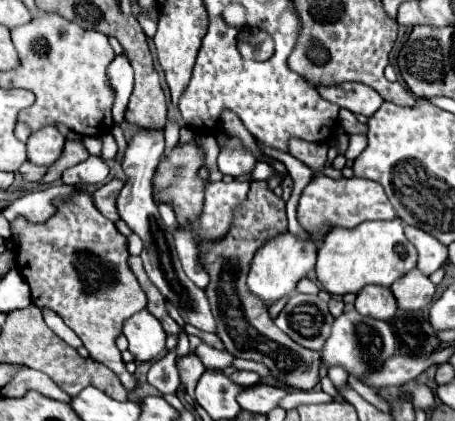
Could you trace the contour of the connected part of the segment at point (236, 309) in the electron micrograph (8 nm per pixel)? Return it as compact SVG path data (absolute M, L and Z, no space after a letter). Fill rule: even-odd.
M253 181L245 203L235 213L235 223L229 235L221 243L209 243L203 245L201 249L201 263L205 263L205 269L211 275L205 293L209 297L213 317L217 321L217 335L229 353L241 359L253 359L265 363L273 371L273 377L277 377L285 385L309 391L319 383L319 369L321 369L319 351L311 351L297 345L289 335L285 335L277 325L273 325L273 321L267 315L265 303L253 299L253 295L249 295L245 285L253 255L267 241L285 231L287 231L285 201L277 199L273 191L267 189L267 181Z

